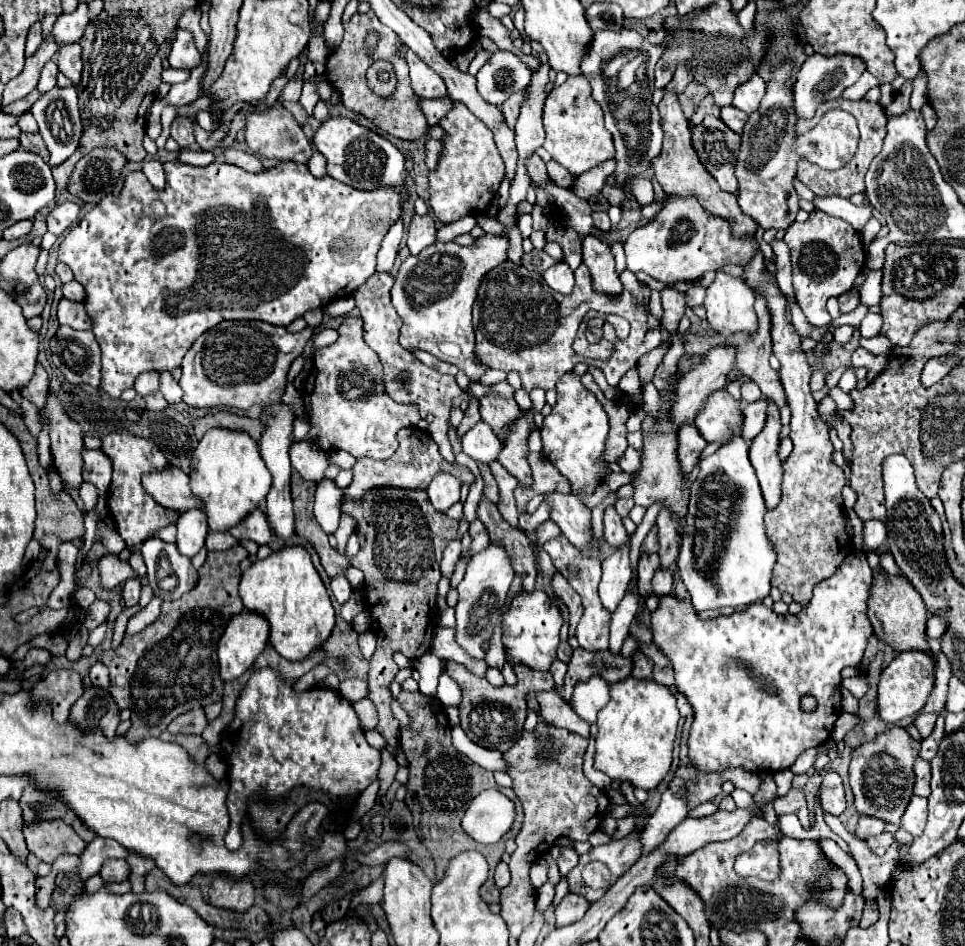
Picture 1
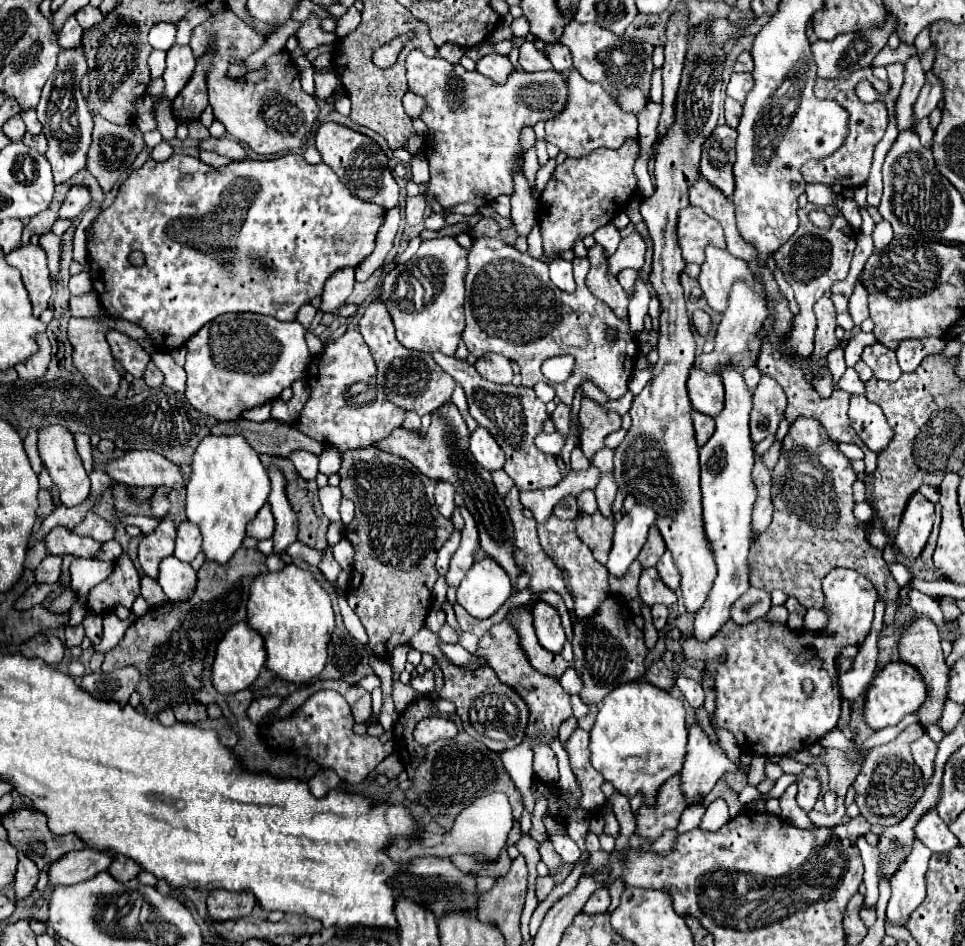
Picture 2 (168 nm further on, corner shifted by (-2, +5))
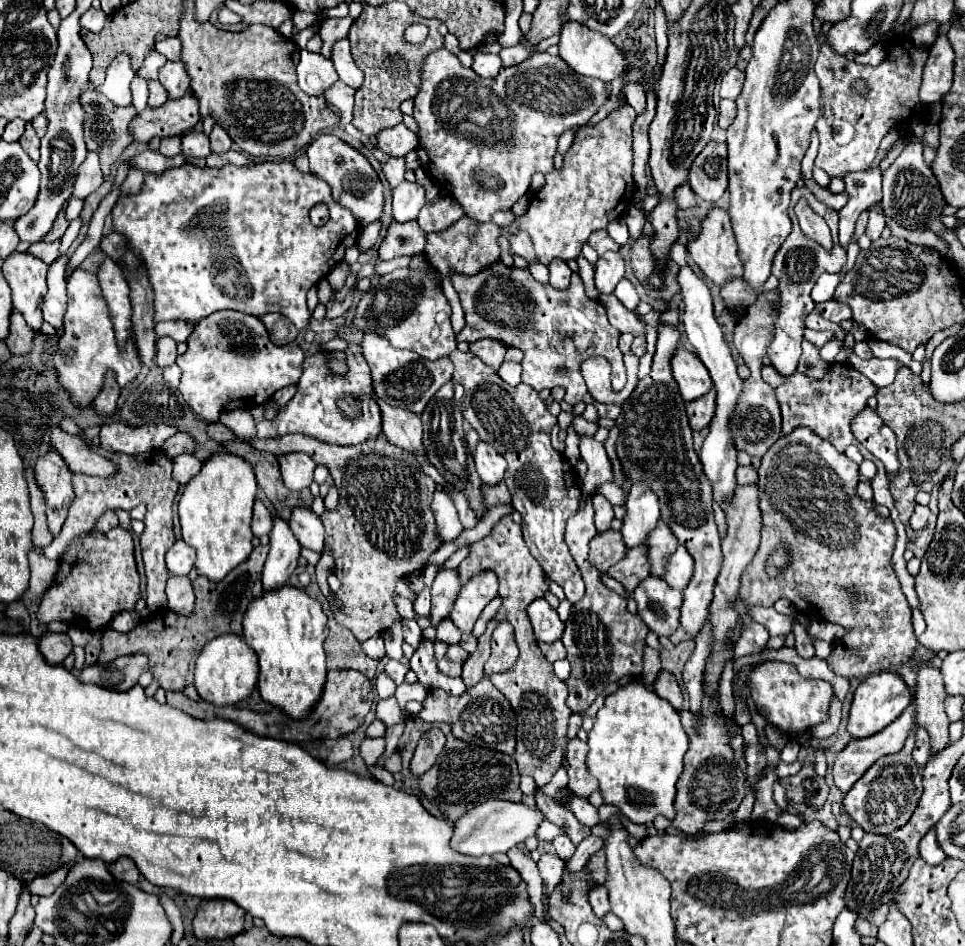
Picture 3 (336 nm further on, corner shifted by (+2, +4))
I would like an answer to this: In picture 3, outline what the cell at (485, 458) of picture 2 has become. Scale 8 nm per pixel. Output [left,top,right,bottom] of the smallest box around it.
[474,441,506,485]

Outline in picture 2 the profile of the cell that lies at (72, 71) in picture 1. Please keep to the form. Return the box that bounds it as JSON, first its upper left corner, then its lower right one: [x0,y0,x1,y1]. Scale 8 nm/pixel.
[58,14,82,48]

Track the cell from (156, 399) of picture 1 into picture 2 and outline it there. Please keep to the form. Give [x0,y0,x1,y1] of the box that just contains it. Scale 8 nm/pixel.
[144,360,164,386]

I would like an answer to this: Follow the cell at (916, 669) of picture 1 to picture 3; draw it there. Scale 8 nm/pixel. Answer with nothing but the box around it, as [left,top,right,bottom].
[848,671,912,739]

